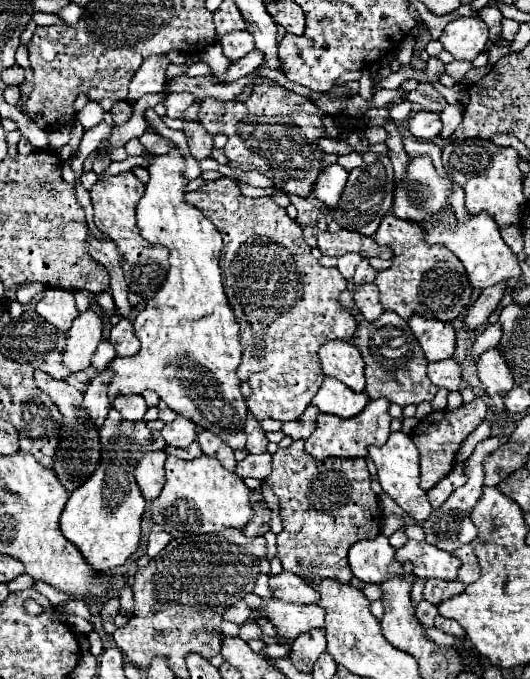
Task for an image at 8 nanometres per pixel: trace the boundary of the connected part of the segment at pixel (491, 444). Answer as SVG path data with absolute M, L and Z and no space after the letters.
M493 435L489 437L487 441L483 441L483 443L479 443L479 445L475 447L473 455L471 455L471 457L467 459L467 463L465 463L467 483L465 483L461 489L453 491L451 497L449 497L439 509L435 509L435 511L431 513L429 521L423 523L423 531L425 531L425 541L427 541L427 543L435 545L437 549L443 549L443 551L451 553L451 551L455 551L457 547L461 547L461 545L465 545L465 543L471 543L471 541L477 537L477 529L475 529L475 525L473 525L469 513L471 513L473 505L479 501L481 491L483 491L483 459L485 459L489 453L493 453L493 449L497 449L499 445L506 443L508 439L506 435Z

